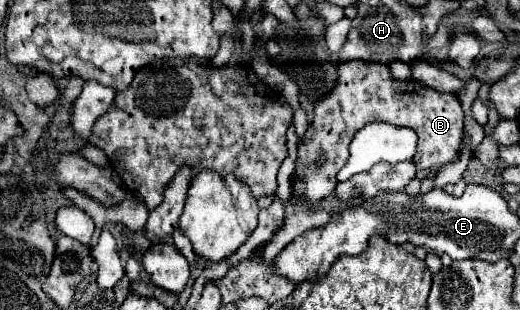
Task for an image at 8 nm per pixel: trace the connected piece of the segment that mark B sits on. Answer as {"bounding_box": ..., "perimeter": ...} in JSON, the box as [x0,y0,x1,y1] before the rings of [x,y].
{"bounding_box":[290,59,464,203],"perimeter":[[[354,59],[338,67],[336,87],[314,103],[314,121],[298,141],[296,169],[290,177],[292,197],[308,203],[318,203],[328,197],[336,185],[336,173],[348,161],[348,145],[354,133],[370,121],[412,127],[418,133],[418,151],[414,155],[418,169],[440,169],[460,157],[464,143],[464,111],[454,93],[440,93],[418,81],[398,81],[392,77],[388,63]]]}

